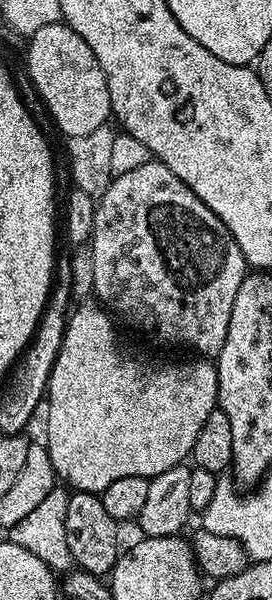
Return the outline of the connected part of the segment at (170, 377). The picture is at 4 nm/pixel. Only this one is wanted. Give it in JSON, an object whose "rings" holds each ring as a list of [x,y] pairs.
{"rings":[[[81,302],[81,304],[72,309],[69,314],[69,324],[65,327],[65,337],[63,338],[63,346],[59,346],[59,358],[55,358],[55,366],[51,370],[49,375],[49,391],[47,393],[47,408],[49,404],[49,417],[45,420],[45,438],[43,438],[43,444],[48,448],[51,466],[54,467],[56,472],[56,479],[58,481],[64,482],[70,489],[79,492],[96,492],[100,494],[107,486],[111,486],[111,482],[117,481],[119,478],[131,478],[132,476],[144,476],[146,478],[152,478],[163,474],[163,470],[171,470],[175,466],[180,464],[185,464],[186,461],[192,457],[193,447],[195,446],[195,438],[199,438],[199,429],[203,427],[203,422],[207,422],[207,417],[215,411],[217,408],[217,365],[216,363],[210,362],[205,358],[189,358],[193,360],[185,360],[182,364],[148,364],[145,360],[132,360],[131,357],[125,356],[125,352],[121,349],[121,344],[117,341],[117,328],[113,323],[115,323],[114,317],[110,315],[108,311],[100,303],[92,302],[93,304],[85,304],[89,302]]]}

